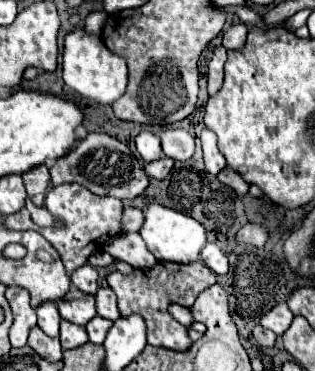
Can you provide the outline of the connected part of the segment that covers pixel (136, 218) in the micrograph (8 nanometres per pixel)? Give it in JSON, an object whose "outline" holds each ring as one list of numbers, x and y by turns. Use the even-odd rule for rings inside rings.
{"outline":[[124,208,122,210,122,232,136,232,142,226,142,210,138,208]]}

